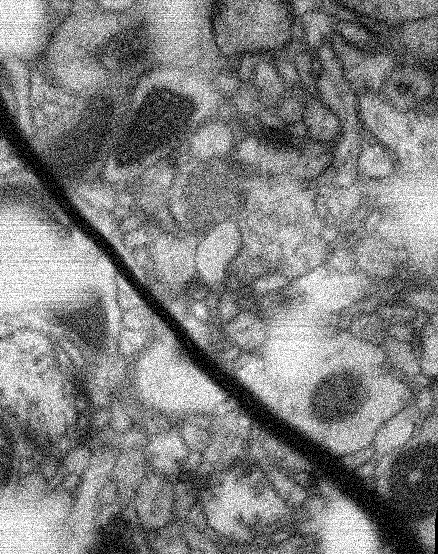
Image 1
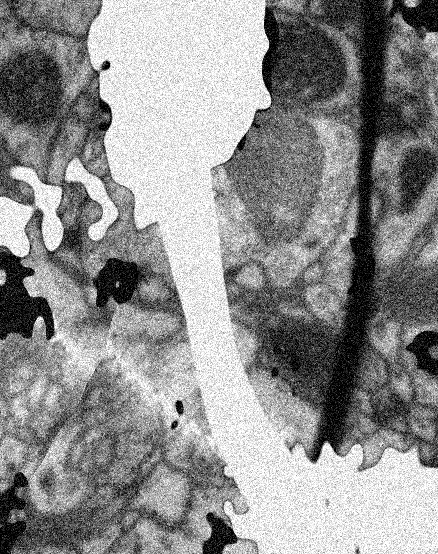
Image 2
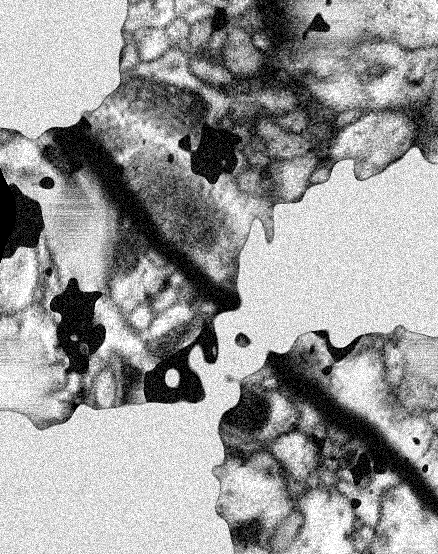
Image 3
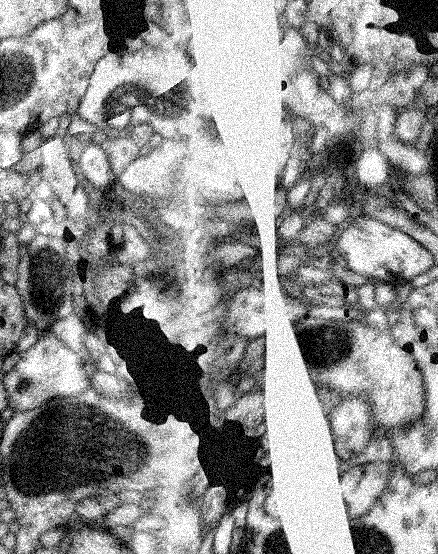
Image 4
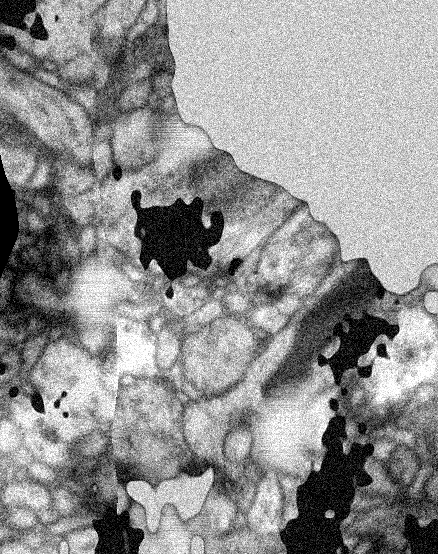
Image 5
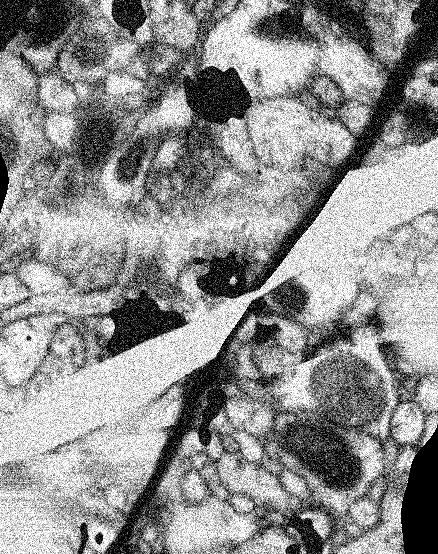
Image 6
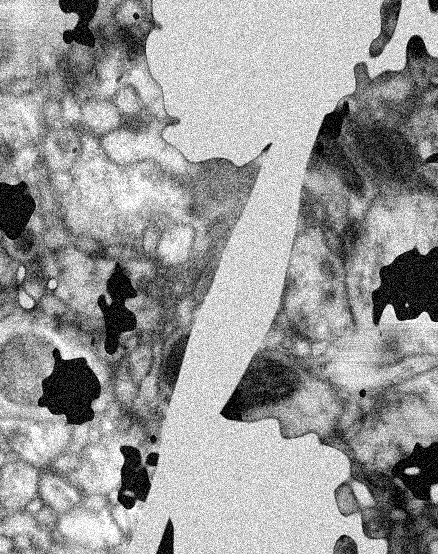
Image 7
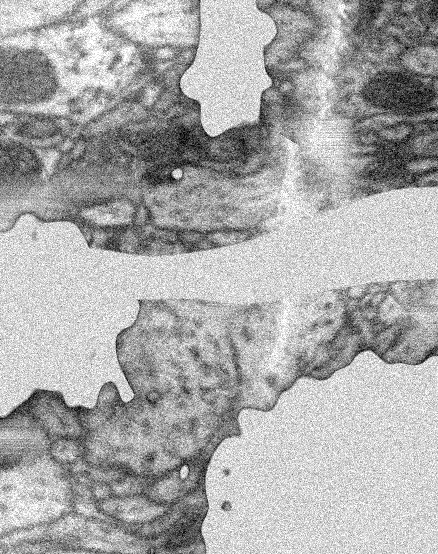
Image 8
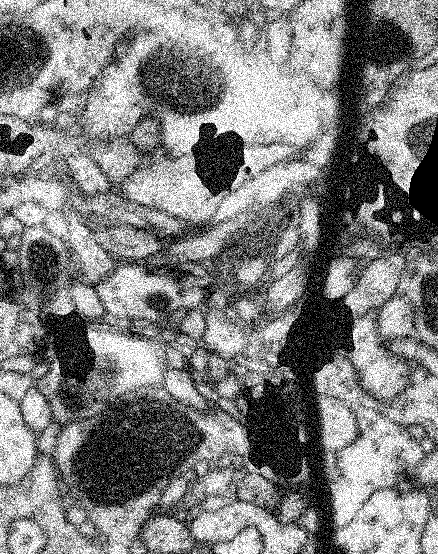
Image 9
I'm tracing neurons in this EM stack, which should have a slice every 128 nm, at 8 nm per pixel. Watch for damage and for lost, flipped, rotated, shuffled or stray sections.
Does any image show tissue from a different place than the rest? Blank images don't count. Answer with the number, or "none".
8

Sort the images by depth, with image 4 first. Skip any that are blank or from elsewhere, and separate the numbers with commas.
4, 9, 6, 7, 1, 5, 3, 2

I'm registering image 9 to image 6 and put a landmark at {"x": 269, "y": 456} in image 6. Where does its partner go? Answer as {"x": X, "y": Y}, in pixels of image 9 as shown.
{"x": 186, "y": 453}

